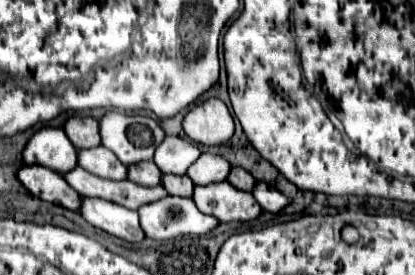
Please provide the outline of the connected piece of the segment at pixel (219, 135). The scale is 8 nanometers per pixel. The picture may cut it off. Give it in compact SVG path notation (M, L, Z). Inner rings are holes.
M218 98L194 106L184 118L184 132L198 144L220 146L234 134L234 118Z

